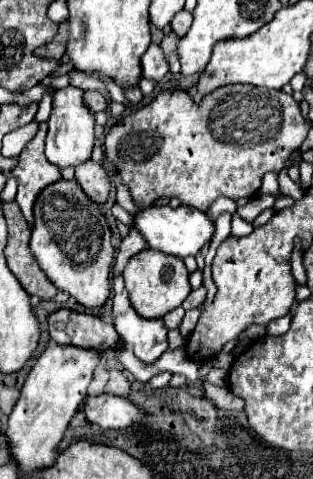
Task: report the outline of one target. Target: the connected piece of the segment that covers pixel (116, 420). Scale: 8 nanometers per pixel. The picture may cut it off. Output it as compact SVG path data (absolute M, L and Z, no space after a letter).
M97 395L85 399L85 413L87 421L99 425L103 429L127 429L131 425L141 423L145 411L133 405L127 397L117 395Z

